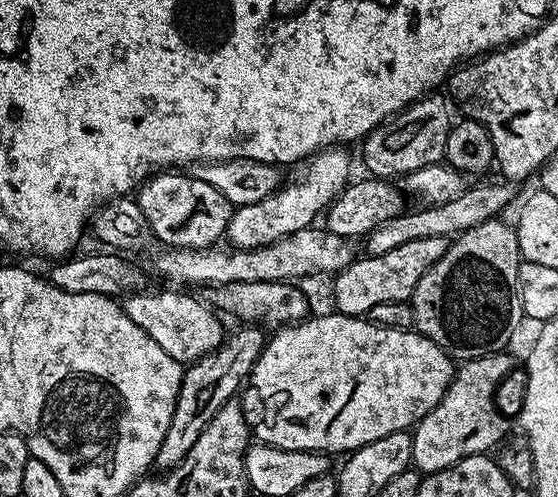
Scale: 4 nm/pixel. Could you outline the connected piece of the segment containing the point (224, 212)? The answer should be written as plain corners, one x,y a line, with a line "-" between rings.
156,173
151,176
149,179
144,179
142,183
139,184
137,188
137,202
141,213
145,215
145,221
149,221
149,229
151,230
152,236
156,240
159,239
163,242
162,246
167,249
174,249
180,247
181,249
193,249
194,251
205,251
216,246
215,243
218,239
222,240
227,233
227,226
231,220
231,213
233,210
233,204
231,204
228,199
221,197
221,193
217,193
217,189
213,189
213,185
208,185
206,181
197,181
190,175
190,173

